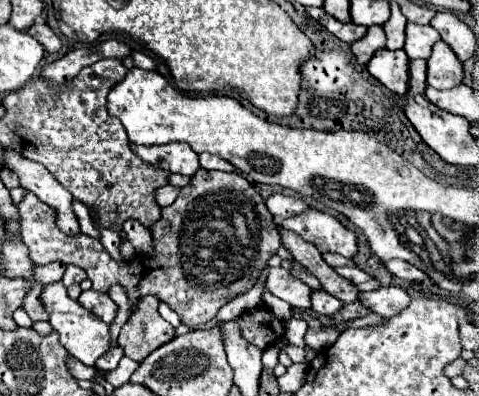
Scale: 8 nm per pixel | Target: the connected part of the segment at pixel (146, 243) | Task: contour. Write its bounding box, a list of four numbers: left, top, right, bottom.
[121,219,153,255]

